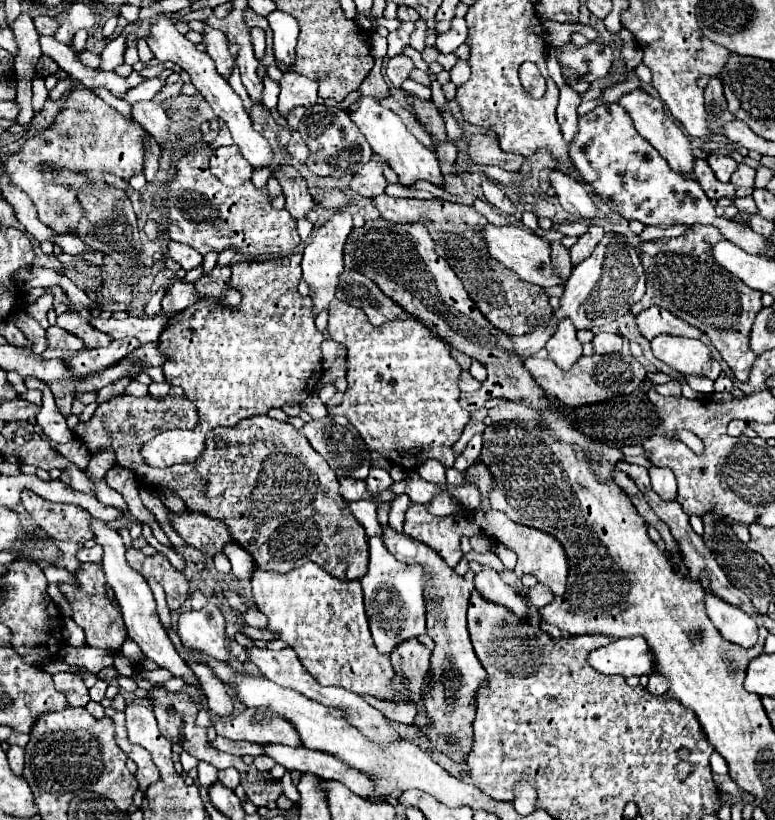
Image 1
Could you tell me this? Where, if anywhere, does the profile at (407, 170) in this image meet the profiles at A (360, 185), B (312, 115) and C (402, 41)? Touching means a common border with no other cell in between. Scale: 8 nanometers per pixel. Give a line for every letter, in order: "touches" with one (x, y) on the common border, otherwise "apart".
A: touches (384, 159)
B: touches (363, 133)
C: apart

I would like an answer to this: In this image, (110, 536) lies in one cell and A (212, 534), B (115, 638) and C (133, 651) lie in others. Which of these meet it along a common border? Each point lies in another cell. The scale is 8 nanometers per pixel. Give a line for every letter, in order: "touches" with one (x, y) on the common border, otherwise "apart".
A: apart
B: touches (104, 575)
C: touches (138, 646)

